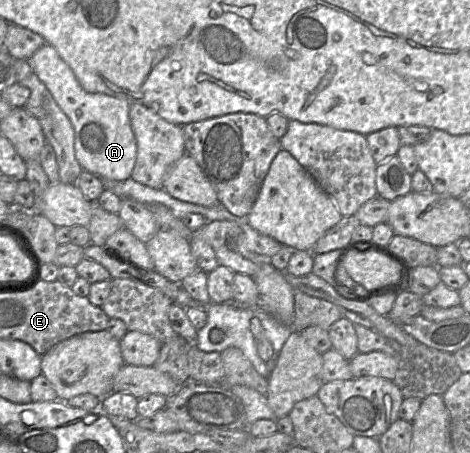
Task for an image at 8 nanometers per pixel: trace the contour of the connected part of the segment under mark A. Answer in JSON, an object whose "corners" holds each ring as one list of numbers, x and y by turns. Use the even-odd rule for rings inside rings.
{"corners":[[45,43,29,60,34,72,73,126,75,157,81,168,104,182,123,182,130,178,137,155,136,139,129,119,131,103,85,91,72,68,51,44]]}

